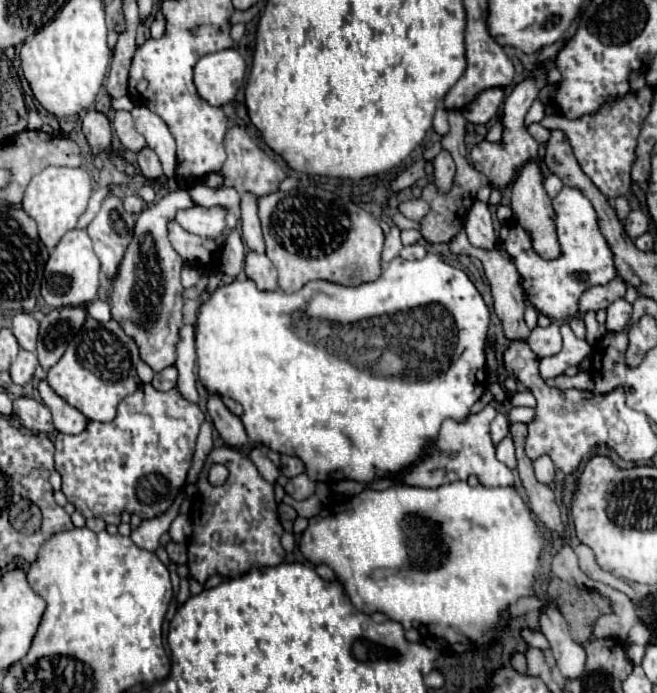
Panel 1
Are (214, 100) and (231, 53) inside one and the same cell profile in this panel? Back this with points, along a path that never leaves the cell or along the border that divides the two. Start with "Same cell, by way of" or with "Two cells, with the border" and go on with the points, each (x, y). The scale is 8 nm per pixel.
Same cell, by way of (221, 77)

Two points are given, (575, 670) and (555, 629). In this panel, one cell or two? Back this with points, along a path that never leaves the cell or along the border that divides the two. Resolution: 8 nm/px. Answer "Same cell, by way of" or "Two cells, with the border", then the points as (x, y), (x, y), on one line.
Same cell, by way of (566, 650)

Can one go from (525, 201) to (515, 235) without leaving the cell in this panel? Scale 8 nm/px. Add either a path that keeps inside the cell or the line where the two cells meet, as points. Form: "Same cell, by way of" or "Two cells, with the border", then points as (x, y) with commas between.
Two cells, with the border (514, 222), (519, 223), (525, 230), (531, 233), (533, 246), (543, 258), (555, 259), (559, 257), (560, 244), (556, 235), (552, 199)

